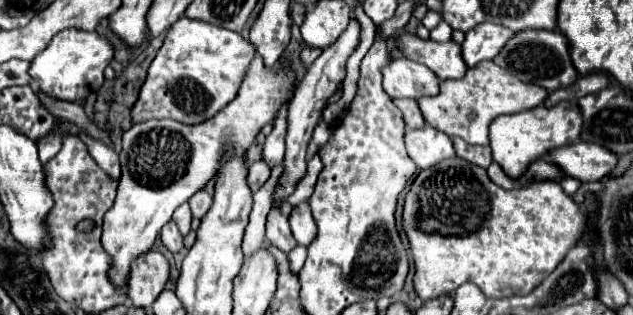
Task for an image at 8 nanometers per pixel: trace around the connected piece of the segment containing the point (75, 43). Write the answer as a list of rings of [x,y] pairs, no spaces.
[[[60,31],[54,35],[46,49],[42,49],[30,63],[30,77],[38,83],[40,91],[64,101],[84,99],[86,93],[96,91],[104,83],[104,69],[114,57],[112,45],[100,37],[96,31]]]

